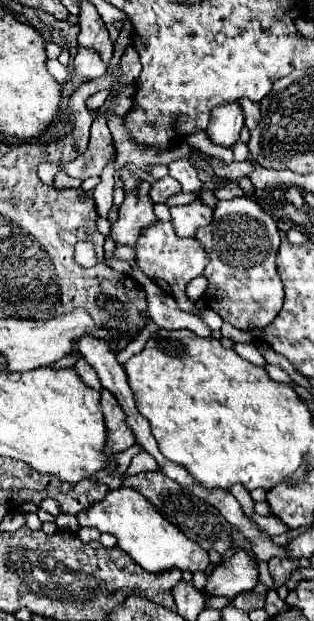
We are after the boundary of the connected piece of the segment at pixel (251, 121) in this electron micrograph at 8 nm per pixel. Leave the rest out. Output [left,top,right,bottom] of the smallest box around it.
[237,98,261,130]

